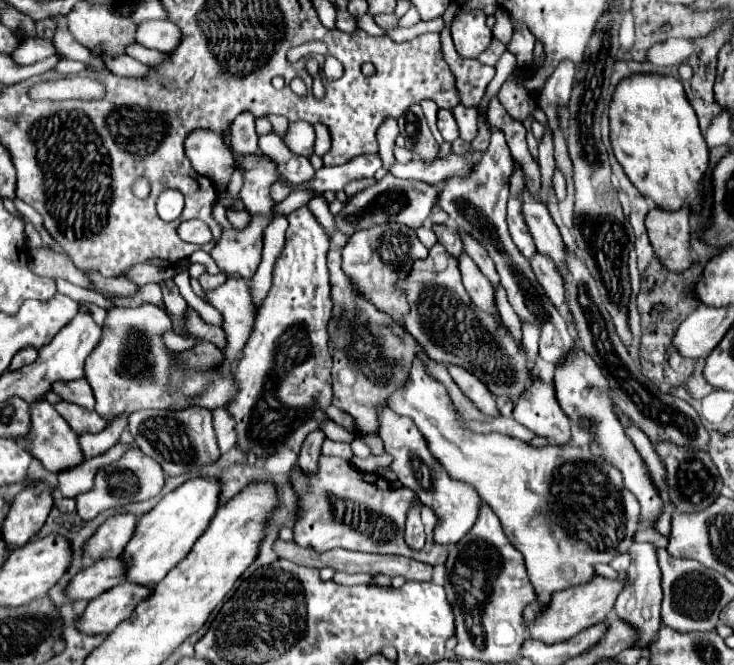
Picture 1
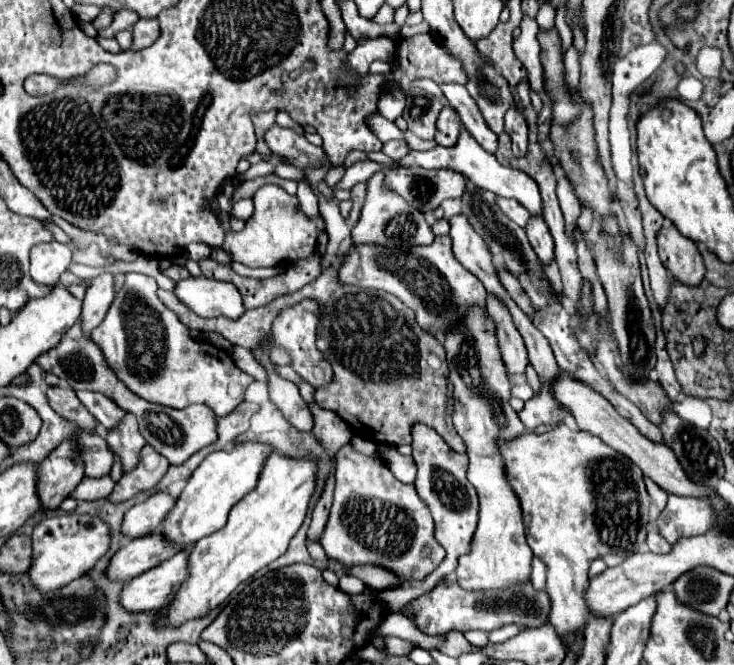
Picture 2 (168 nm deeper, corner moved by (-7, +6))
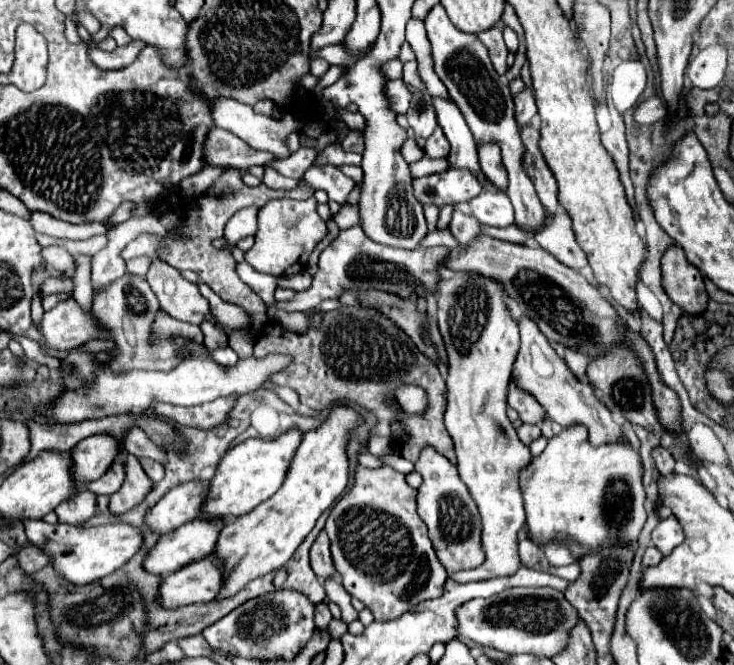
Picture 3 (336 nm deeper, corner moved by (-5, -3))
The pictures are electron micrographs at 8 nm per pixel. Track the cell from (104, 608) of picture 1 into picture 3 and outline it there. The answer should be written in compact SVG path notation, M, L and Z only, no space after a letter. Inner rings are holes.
M210 553L202 561L190 563L168 575L160 587L160 601L166 607L182 607L190 603L212 601L224 583L222 561Z

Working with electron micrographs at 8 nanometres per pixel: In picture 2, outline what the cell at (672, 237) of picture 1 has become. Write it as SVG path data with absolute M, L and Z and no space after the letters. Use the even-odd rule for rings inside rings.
M674 224L658 232L658 256L682 284L698 284L704 278L704 260L696 242L680 234Z

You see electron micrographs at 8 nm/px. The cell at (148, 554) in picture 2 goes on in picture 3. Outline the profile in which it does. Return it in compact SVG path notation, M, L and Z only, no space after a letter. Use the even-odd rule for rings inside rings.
M214 517L214 519L194 519L194 521L178 527L174 533L162 535L162 539L158 541L158 545L148 553L148 557L144 561L144 567L150 573L156 573L156 575L168 575L172 571L182 569L188 563L200 561L210 551L214 551L222 527L224 527L224 519L222 517Z

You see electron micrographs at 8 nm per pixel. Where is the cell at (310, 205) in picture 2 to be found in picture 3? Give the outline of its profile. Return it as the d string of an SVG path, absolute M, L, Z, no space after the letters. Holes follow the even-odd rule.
M264 167L264 179L262 183L270 189L294 189L298 185L296 179L288 179L284 175L280 175L276 169L272 167Z

